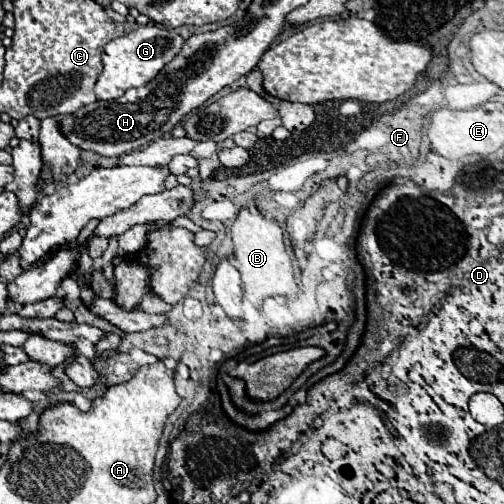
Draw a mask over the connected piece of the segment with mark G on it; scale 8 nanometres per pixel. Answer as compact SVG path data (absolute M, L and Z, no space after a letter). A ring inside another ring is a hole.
M147 24L139 26L133 32L111 40L103 48L103 72L95 84L95 94L99 100L115 100L125 90L145 86L151 82L183 48L185 40L173 28L165 28L161 24Z

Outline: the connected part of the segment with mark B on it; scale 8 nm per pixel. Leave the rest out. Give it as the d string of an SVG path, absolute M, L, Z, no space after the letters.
M241 208L237 220L231 226L231 238L235 254L233 262L241 274L243 294L247 300L265 300L267 296L275 294L291 296L291 292L295 292L295 280L289 256L285 254L283 232L275 220L265 220L265 216L257 208Z

